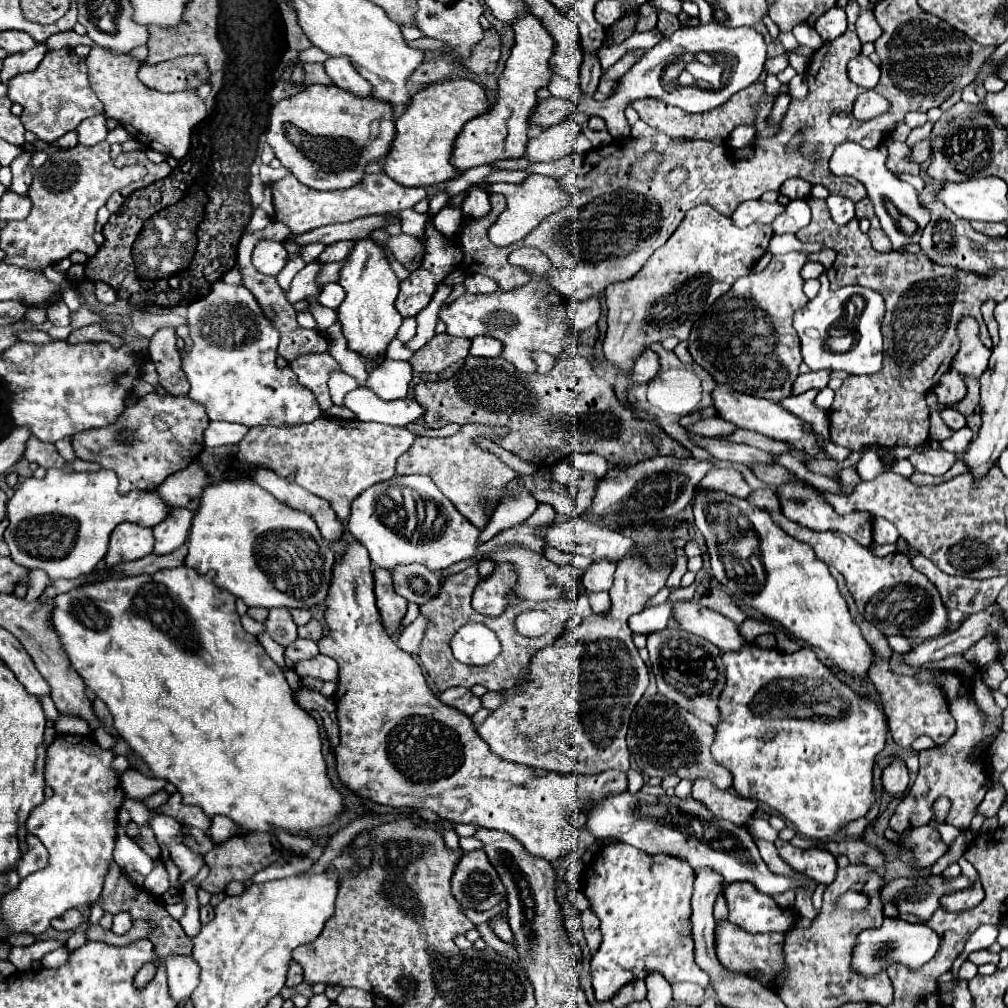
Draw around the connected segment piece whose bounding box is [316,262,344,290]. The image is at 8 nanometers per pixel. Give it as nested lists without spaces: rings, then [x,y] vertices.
[[[342,262],[342,264],[324,264],[324,270],[318,272],[318,276],[316,276],[316,284],[318,284],[318,288],[322,290],[326,284],[338,282],[338,276],[340,276],[342,266],[344,266],[344,262]]]

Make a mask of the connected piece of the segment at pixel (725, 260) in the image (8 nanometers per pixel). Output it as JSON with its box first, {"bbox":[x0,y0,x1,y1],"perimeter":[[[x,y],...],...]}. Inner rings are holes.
{"bbox":[604,206,772,422],"perimeter":[[[696,206],[694,210],[686,212],[686,218],[682,220],[682,224],[678,226],[678,230],[668,238],[668,242],[664,246],[660,246],[656,250],[654,256],[648,258],[648,262],[642,266],[642,270],[624,282],[614,282],[606,288],[604,292],[604,300],[608,304],[608,332],[604,338],[604,360],[608,364],[612,364],[618,370],[616,376],[616,398],[620,404],[624,404],[638,420],[644,422],[656,422],[654,416],[650,416],[648,412],[640,410],[638,406],[634,406],[628,400],[628,390],[630,390],[630,372],[636,364],[636,360],[642,356],[642,352],[646,348],[650,348],[656,342],[662,342],[670,336],[676,336],[678,340],[688,340],[692,324],[722,296],[726,294],[732,284],[742,276],[742,274],[750,274],[754,264],[766,254],[768,250],[768,242],[772,238],[772,226],[758,226],[758,224],[750,224],[748,228],[736,228],[730,218],[718,214],[714,208],[710,206]]]}

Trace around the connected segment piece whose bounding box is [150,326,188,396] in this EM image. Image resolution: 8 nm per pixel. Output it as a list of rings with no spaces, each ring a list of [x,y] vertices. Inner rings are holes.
[[[160,328],[150,342],[150,360],[154,362],[160,384],[174,396],[186,396],[186,378],[182,378],[182,370],[178,366],[176,352],[176,332],[174,328]]]

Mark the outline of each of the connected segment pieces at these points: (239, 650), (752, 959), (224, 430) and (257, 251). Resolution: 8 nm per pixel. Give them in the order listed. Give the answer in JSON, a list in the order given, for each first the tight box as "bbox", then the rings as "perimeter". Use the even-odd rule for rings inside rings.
[{"bbox":[50,566,342,832],"perimeter":[[[178,566],[170,570],[160,570],[156,574],[140,574],[140,576],[128,576],[128,578],[114,578],[114,580],[102,580],[96,584],[86,584],[72,588],[66,594],[54,596],[54,612],[50,614],[50,626],[56,632],[60,646],[64,648],[70,668],[84,680],[86,688],[90,688],[96,698],[100,698],[110,714],[114,716],[114,728],[118,734],[126,740],[126,744],[138,752],[144,762],[150,766],[156,778],[166,778],[172,782],[178,792],[182,794],[184,804],[200,806],[210,818],[216,814],[228,816],[234,822],[238,822],[248,832],[266,832],[270,826],[298,832],[298,830],[310,830],[316,826],[330,824],[334,816],[342,810],[342,796],[334,786],[330,784],[326,776],[326,762],[322,758],[322,740],[318,732],[316,720],[302,710],[290,696],[290,686],[278,668],[278,664],[264,652],[262,644],[256,636],[248,634],[242,624],[240,616],[234,608],[234,596],[218,590],[210,578],[194,572],[188,566]],[[140,590],[140,602],[134,602]]]},{"bbox":[714,920,784,986],"perimeter":[[[722,920],[716,924],[714,936],[716,936],[716,954],[718,954],[718,960],[724,968],[734,970],[734,972],[742,972],[742,974],[750,974],[752,970],[758,970],[764,974],[766,984],[774,986],[772,980],[784,968],[784,952],[782,952],[784,934],[780,934],[780,932],[750,934],[746,930],[740,930],[736,924]]]},{"bbox":[204,422,250,446],"perimeter":[[[210,422],[208,430],[204,432],[204,444],[206,446],[224,446],[224,444],[236,444],[242,440],[242,436],[246,436],[250,428],[246,426],[230,423],[230,422]]]},{"bbox":[252,238,288,276],"perimeter":[[[270,238],[260,240],[258,246],[254,248],[254,256],[252,256],[252,264],[262,274],[272,274],[272,276],[276,276],[282,270],[286,260],[288,260],[288,252],[284,250],[282,242],[274,242]]]}]

